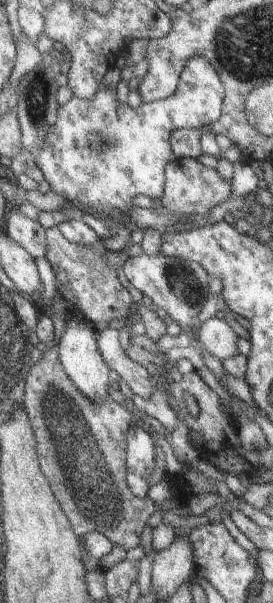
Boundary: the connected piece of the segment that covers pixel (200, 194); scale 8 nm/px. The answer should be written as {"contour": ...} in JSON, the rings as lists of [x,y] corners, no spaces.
{"contour":[[[173,158],[164,169],[164,188],[162,189],[161,207],[182,215],[203,215],[214,205],[226,199],[231,193],[230,179],[219,177],[214,169],[203,166],[197,158]]]}

